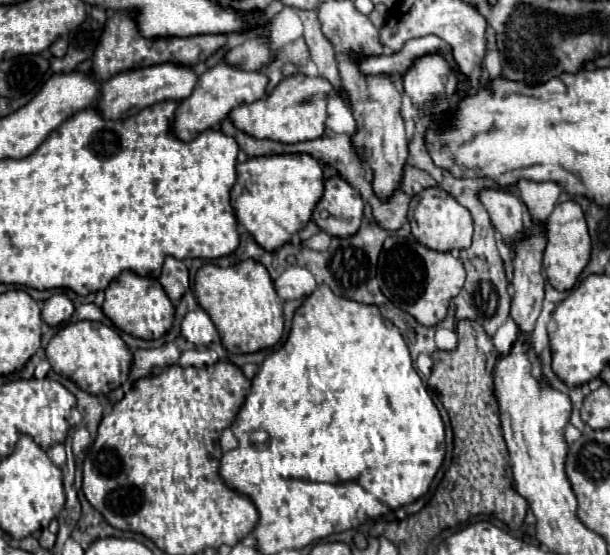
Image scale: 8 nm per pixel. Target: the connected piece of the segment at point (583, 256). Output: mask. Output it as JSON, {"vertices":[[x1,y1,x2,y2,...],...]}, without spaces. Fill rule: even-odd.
{"vertices":[[574,201,560,203,546,221,546,237,548,237,548,243,546,243,544,257,542,257,544,273,554,289,570,291,590,259,590,247,592,247,586,219,584,219,580,205]]}

